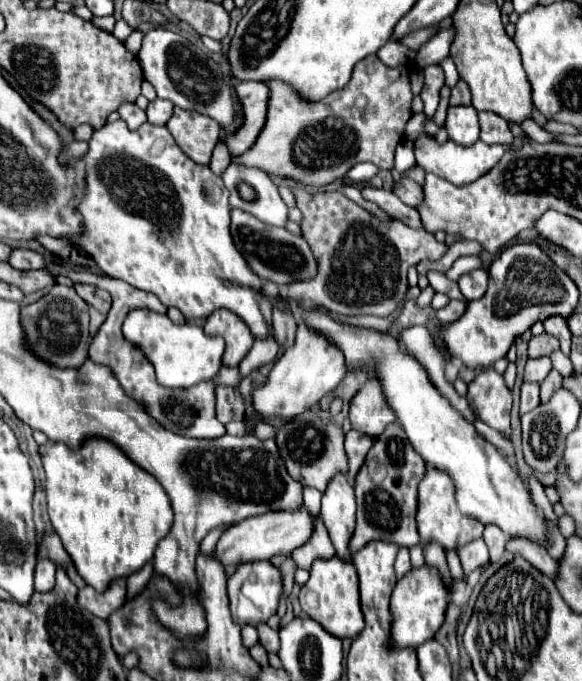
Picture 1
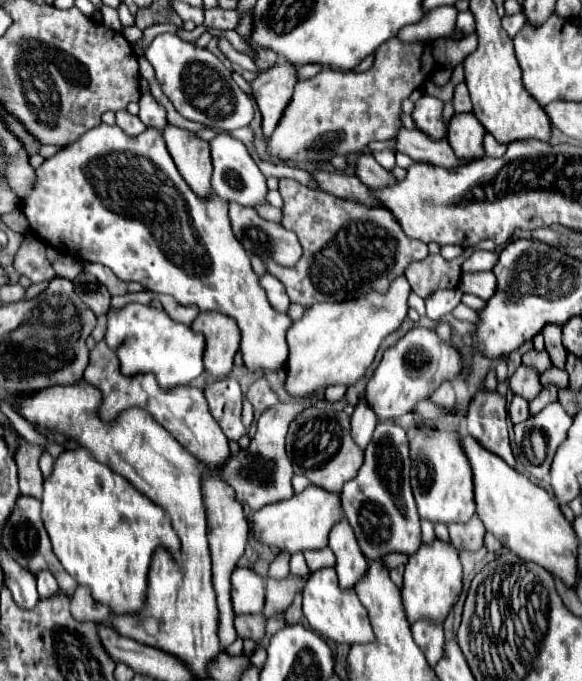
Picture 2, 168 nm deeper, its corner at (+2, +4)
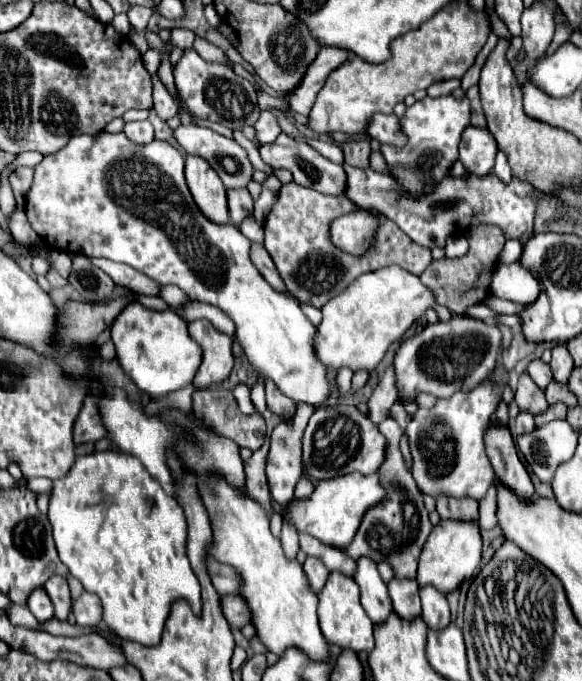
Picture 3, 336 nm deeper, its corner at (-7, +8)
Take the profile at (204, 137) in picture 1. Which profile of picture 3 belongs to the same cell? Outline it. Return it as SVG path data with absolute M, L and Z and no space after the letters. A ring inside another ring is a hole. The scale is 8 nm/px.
M186 157L186 185L206 219L218 225L230 221L226 207L226 187L220 183L218 175L208 163Z

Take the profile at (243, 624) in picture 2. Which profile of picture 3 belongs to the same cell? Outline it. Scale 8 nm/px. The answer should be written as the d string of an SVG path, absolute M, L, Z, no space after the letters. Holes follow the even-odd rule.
M224 595L222 597L222 613L232 627L240 629L250 623L250 611L246 609L246 605L242 603L242 599L238 595Z

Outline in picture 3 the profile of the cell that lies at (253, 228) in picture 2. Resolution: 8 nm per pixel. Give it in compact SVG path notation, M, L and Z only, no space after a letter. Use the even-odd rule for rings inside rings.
M226 189L228 195L228 213L230 213L230 221L234 225L242 223L242 219L246 219L252 211L254 211L254 201L248 193L248 189Z

